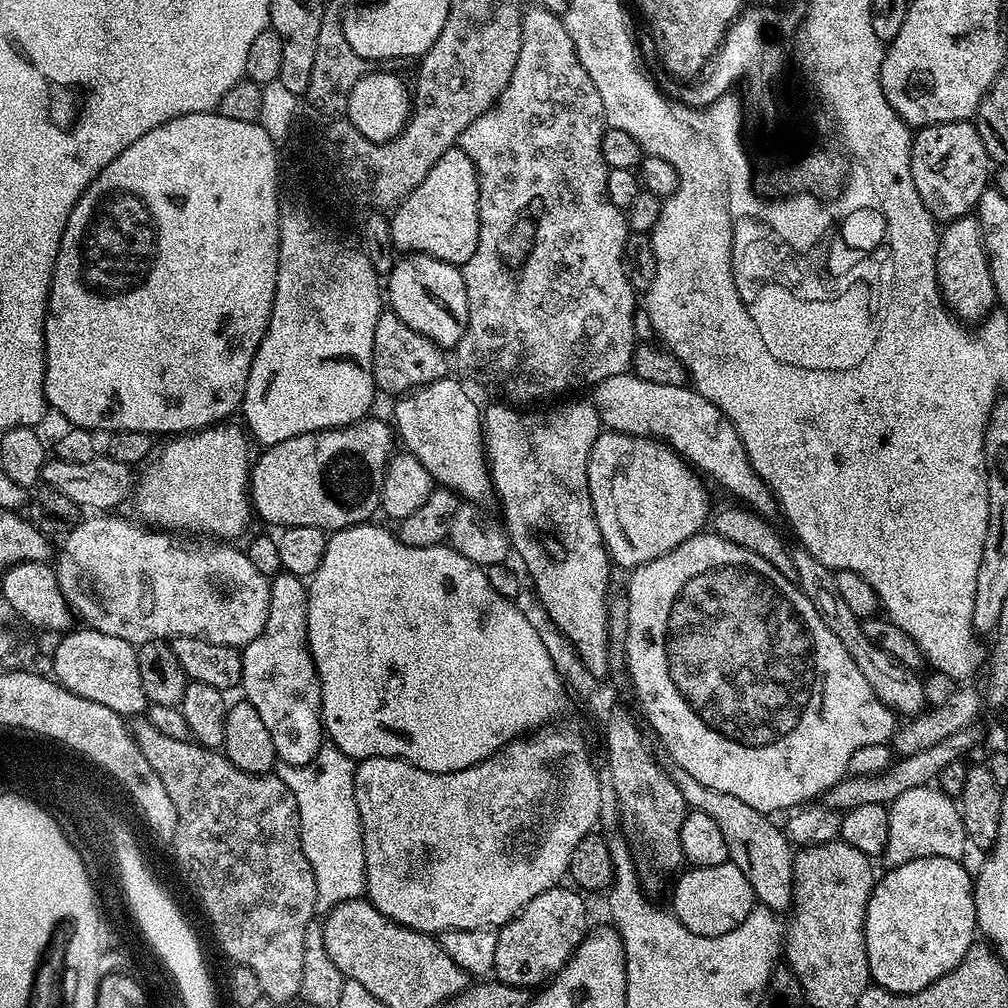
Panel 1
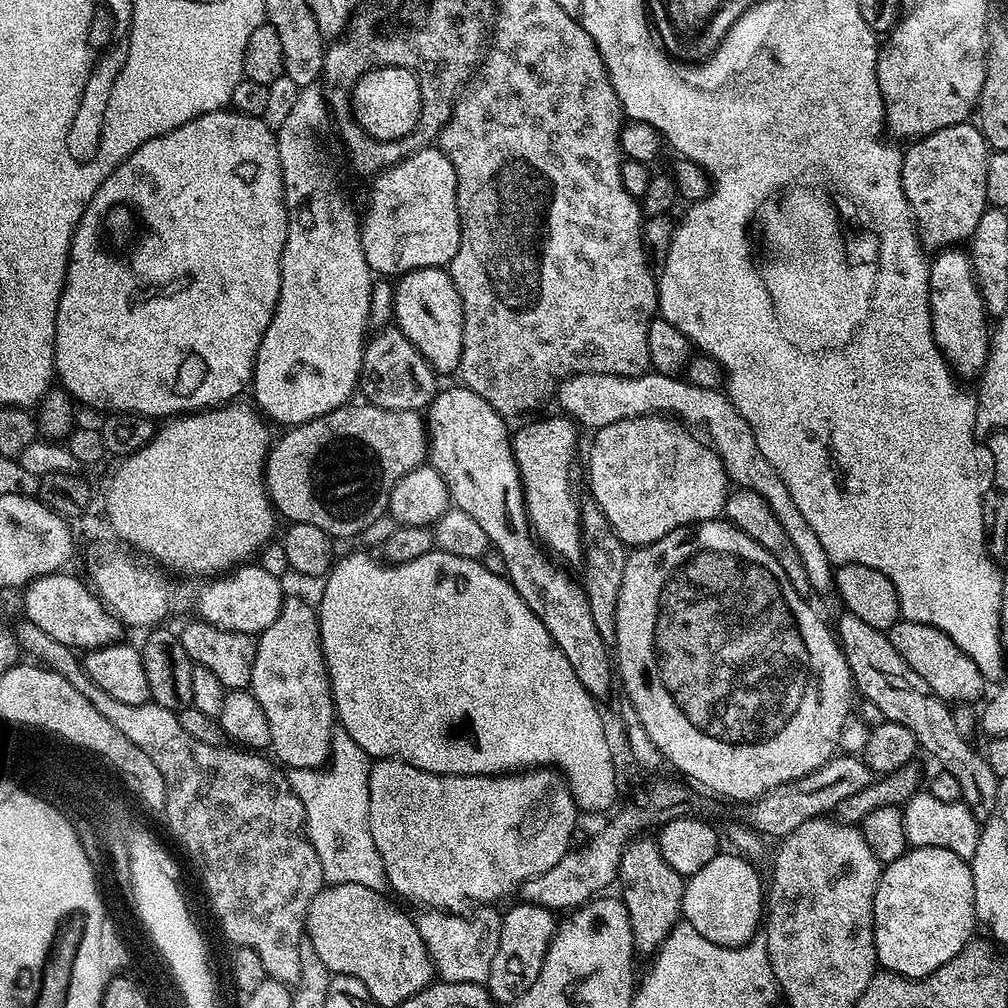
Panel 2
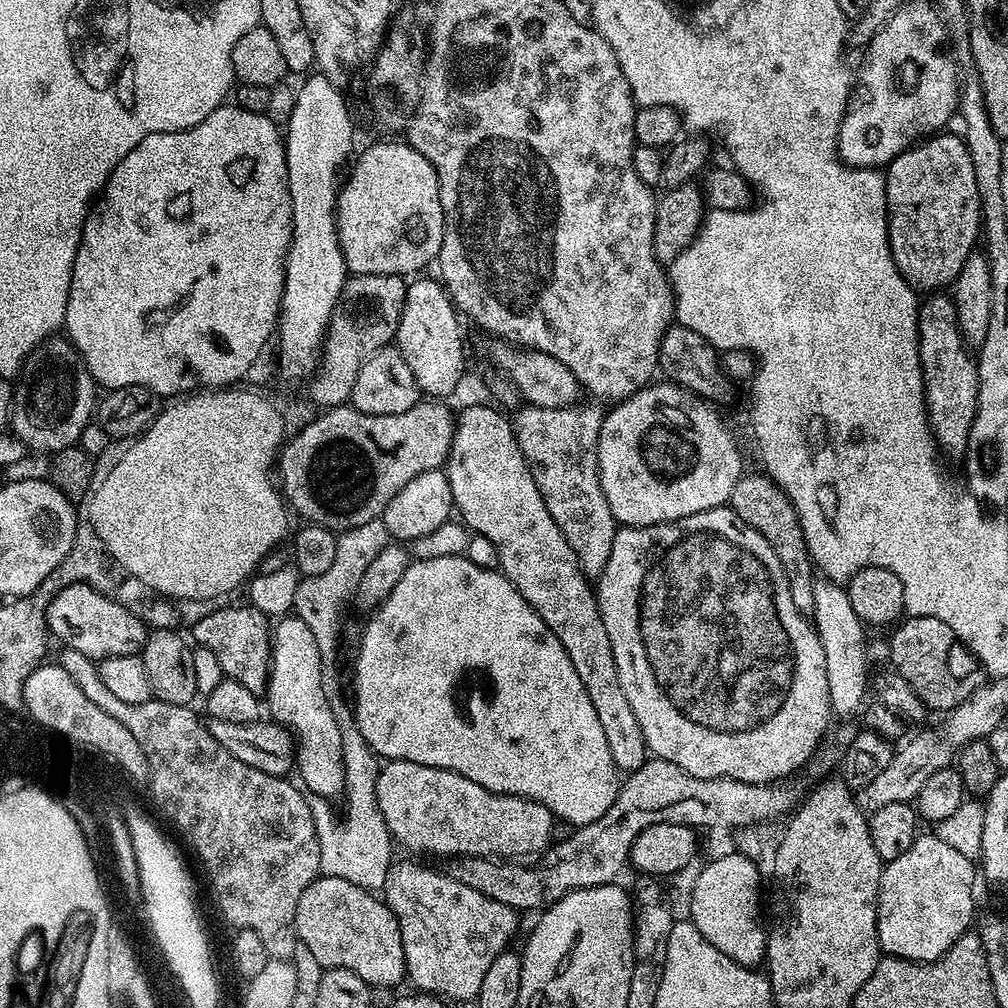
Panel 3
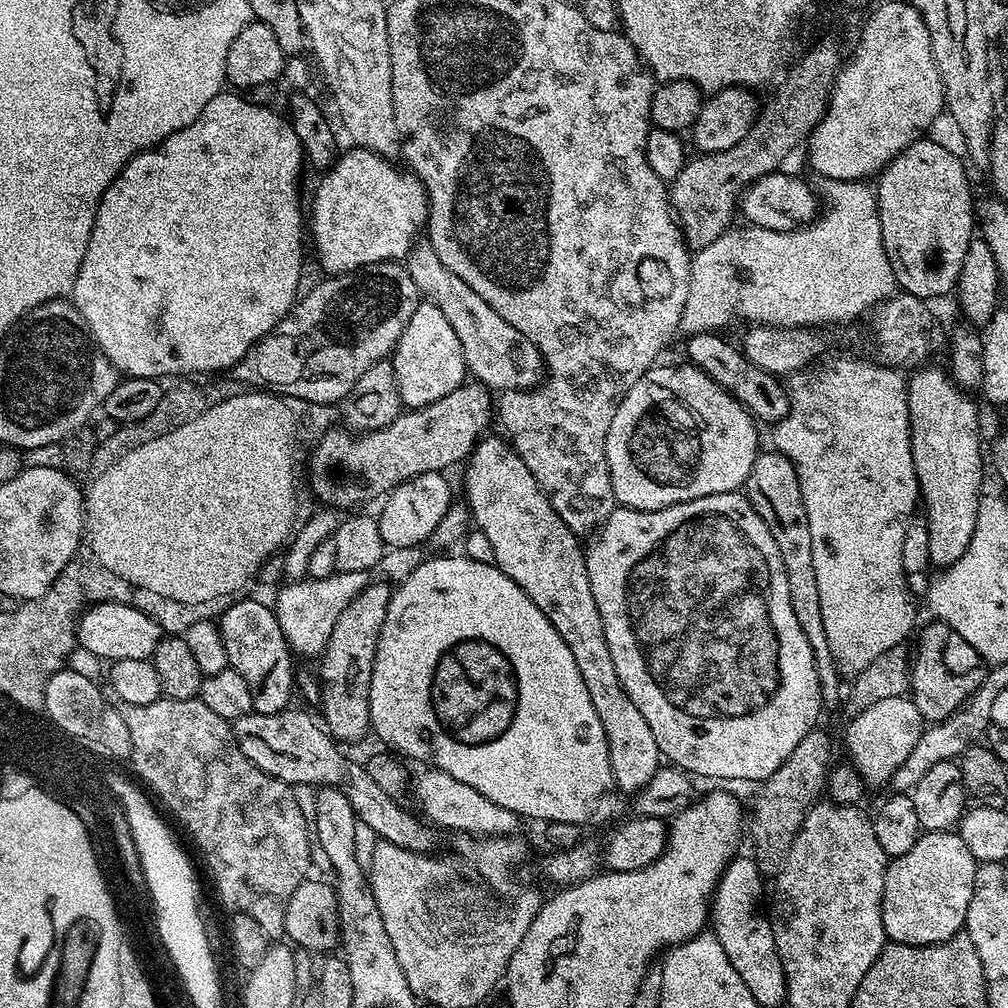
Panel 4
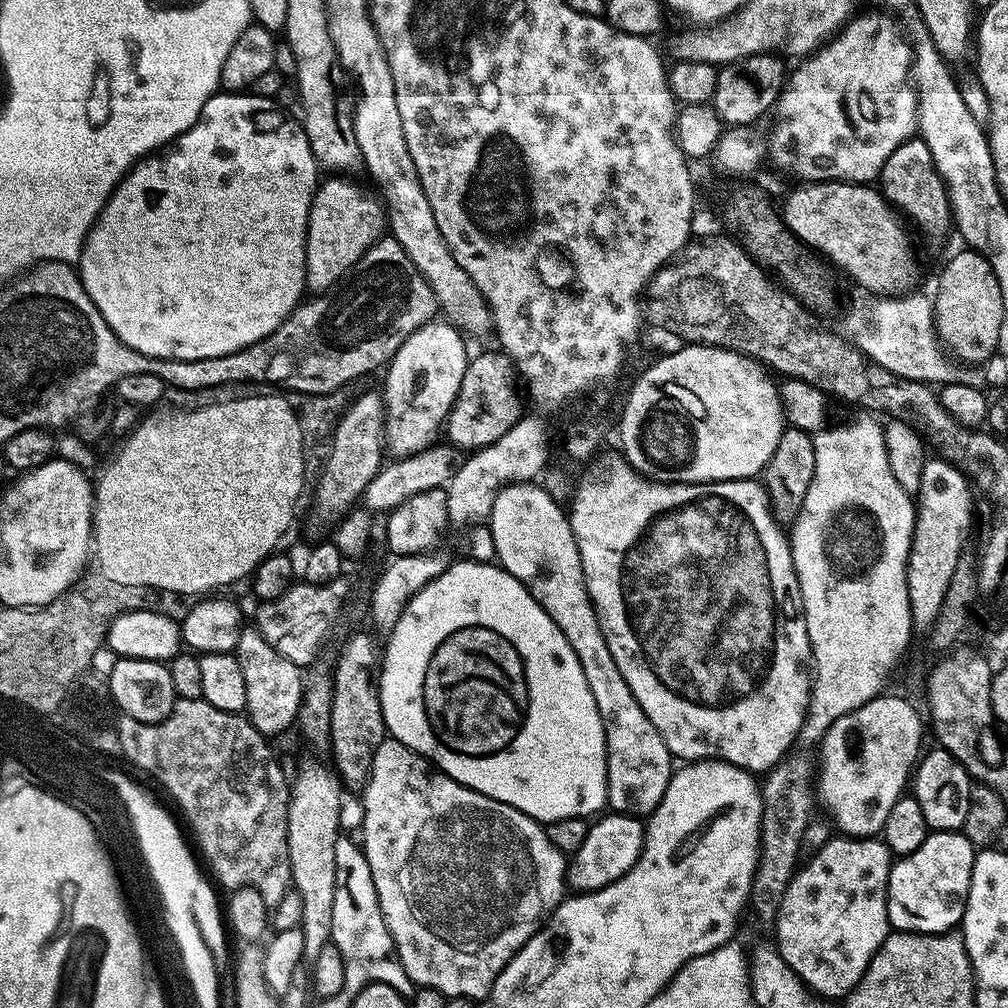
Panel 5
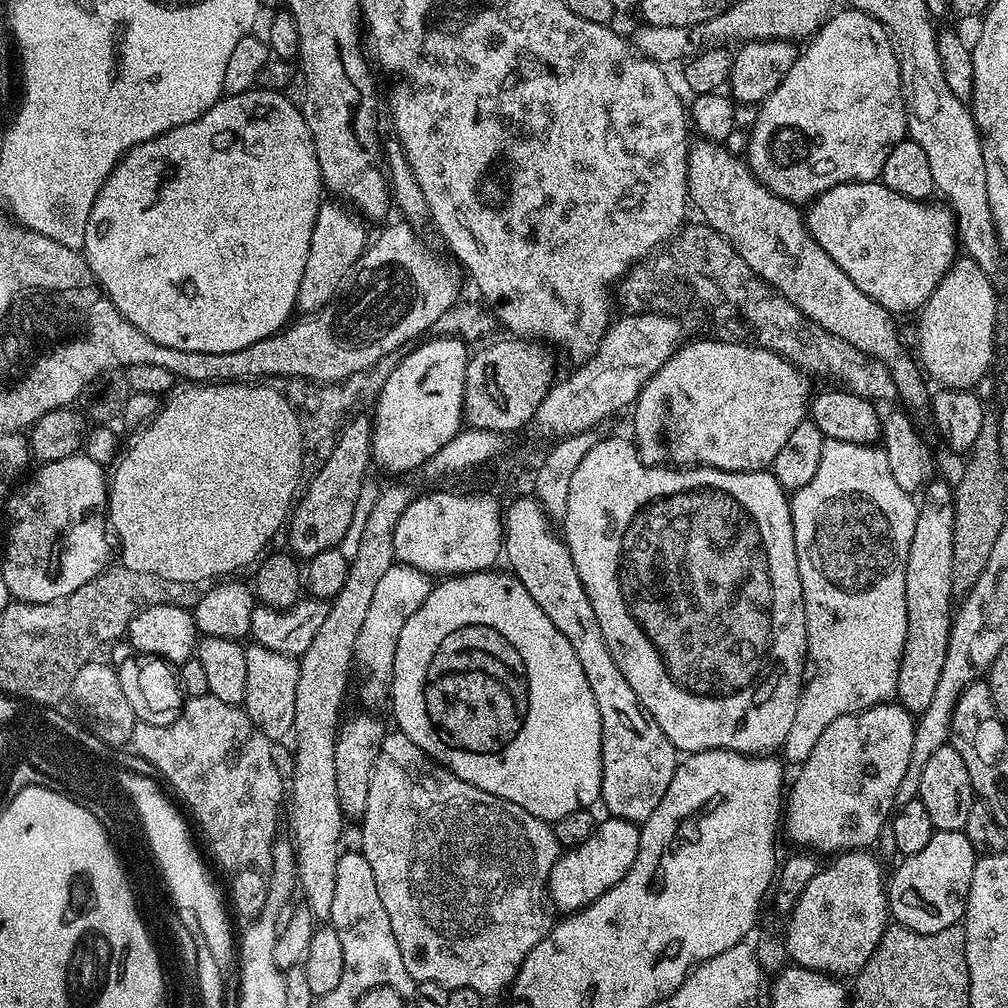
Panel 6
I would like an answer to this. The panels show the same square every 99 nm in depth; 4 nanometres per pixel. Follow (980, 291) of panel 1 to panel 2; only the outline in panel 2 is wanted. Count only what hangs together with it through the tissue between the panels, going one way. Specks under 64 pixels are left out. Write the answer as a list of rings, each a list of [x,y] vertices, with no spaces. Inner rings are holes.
[[[953,246],[935,253],[928,265],[928,305],[932,319],[932,337],[935,342],[935,351],[944,356],[948,367],[956,373],[961,381],[968,382],[979,375],[984,368],[988,357],[988,338],[990,335],[990,317],[984,311],[980,287],[976,285],[976,276],[972,272],[972,257],[963,247]]]

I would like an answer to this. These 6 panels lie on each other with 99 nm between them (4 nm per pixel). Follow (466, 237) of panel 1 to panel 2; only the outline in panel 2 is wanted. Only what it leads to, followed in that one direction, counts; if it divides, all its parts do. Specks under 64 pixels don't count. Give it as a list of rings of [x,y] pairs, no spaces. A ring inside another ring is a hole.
[[[439,147],[420,148],[404,159],[384,168],[371,181],[372,201],[368,204],[364,216],[359,221],[360,245],[362,254],[366,254],[366,262],[373,273],[384,278],[399,278],[405,272],[416,268],[444,268],[458,254],[460,241],[460,215],[456,202],[456,175],[450,160]]]

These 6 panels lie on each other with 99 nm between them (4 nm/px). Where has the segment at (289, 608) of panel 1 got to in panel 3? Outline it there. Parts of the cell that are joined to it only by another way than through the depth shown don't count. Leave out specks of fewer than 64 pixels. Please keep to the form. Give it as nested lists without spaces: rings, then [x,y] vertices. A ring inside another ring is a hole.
[[[295,614],[277,619],[272,628],[272,669],[268,675],[266,712],[275,723],[285,725],[296,741],[294,768],[297,773],[300,771],[299,783],[311,795],[333,798],[344,791],[342,730],[338,730],[333,701],[328,700],[324,680],[322,657],[306,623]]]

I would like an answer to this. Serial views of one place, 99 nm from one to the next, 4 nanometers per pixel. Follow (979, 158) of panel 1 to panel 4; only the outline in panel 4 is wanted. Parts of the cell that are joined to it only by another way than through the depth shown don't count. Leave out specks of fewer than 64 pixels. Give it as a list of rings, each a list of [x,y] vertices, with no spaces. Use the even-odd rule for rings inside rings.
[[[918,139],[899,152],[879,173],[874,191],[882,242],[892,273],[896,275],[896,284],[905,293],[933,302],[948,291],[951,293],[960,280],[963,260],[974,237],[974,204],[972,208],[972,188],[968,185],[968,172],[963,162],[946,145],[927,139]]]

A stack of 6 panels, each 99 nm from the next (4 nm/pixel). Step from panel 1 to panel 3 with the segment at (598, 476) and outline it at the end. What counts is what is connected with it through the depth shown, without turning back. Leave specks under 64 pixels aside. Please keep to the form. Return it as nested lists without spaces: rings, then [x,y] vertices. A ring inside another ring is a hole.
[[[649,383],[633,396],[619,401],[613,407],[616,409],[605,415],[598,438],[602,490],[606,494],[606,502],[610,502],[617,525],[626,528],[654,526],[686,518],[690,514],[702,514],[702,510],[723,508],[745,471],[744,460],[732,432],[711,403],[677,384],[656,383]]]

